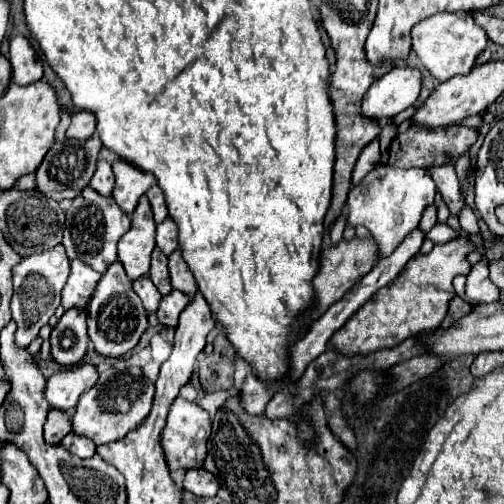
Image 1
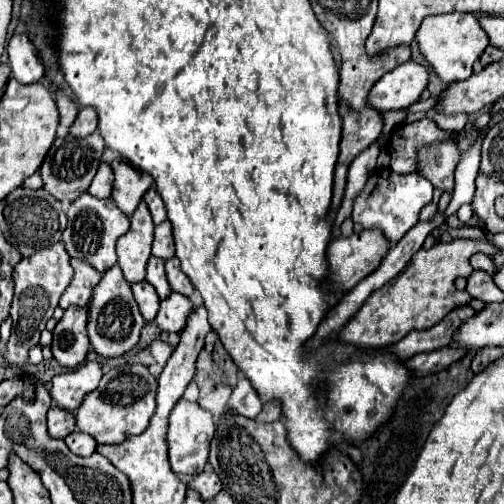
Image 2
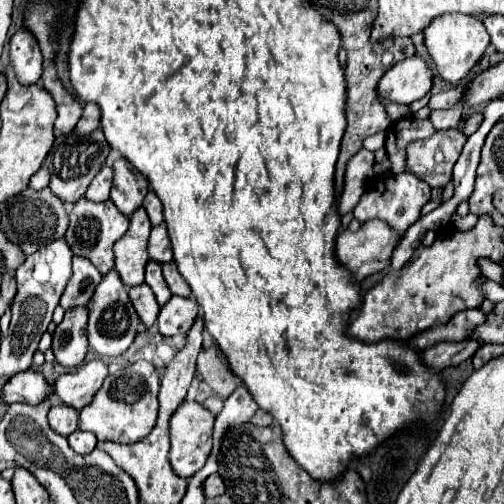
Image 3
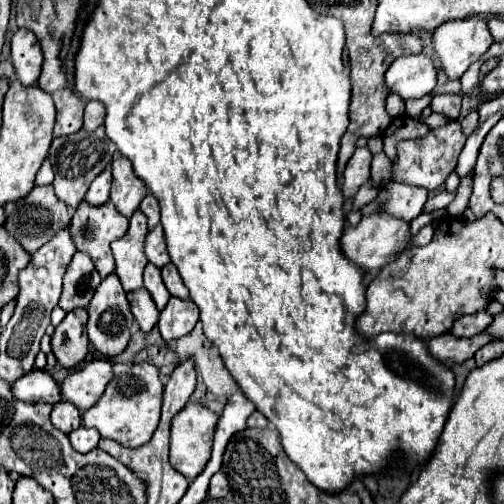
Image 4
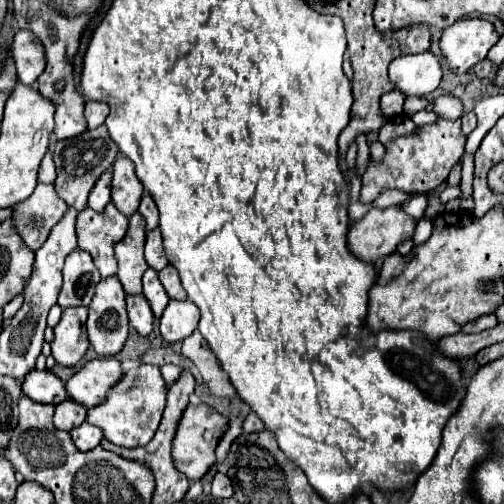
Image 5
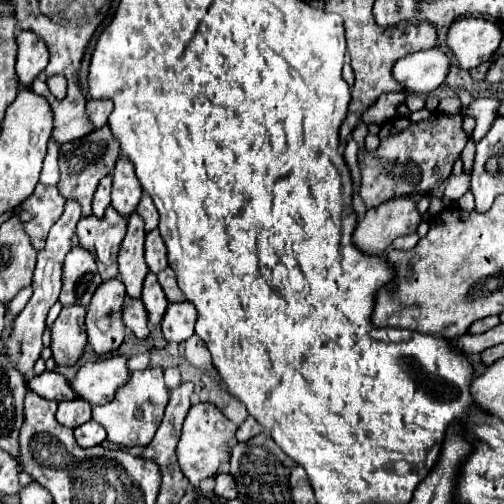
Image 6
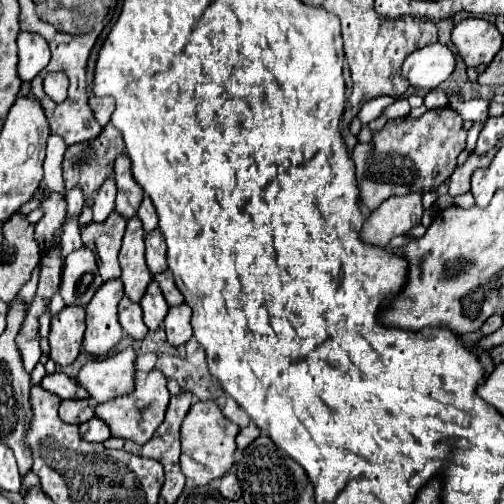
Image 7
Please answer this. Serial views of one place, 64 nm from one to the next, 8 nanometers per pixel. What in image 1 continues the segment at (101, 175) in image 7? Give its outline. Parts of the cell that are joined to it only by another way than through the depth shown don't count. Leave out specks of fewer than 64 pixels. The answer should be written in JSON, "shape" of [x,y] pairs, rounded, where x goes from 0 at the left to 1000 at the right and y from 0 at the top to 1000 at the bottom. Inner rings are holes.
{"shape":[[[183,270],[167,282],[159,278],[123,278],[107,282],[107,290],[87,310],[79,333],[71,337],[71,377],[79,377],[87,389],[119,401],[119,397],[143,397],[151,393],[175,365],[183,345],[190,341],[190,317],[194,302],[202,294],[202,282],[194,270]]]}

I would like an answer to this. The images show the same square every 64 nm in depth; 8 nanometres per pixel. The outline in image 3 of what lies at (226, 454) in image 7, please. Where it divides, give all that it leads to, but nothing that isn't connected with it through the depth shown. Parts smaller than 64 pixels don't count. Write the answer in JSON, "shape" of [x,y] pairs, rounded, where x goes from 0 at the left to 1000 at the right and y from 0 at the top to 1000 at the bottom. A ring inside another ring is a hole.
{"shape":[[[365,798],[345,817],[345,825],[337,833],[337,921],[353,944],[377,948],[393,933],[401,933],[401,925],[409,921],[417,893],[421,893],[425,829],[429,825],[393,798]]]}

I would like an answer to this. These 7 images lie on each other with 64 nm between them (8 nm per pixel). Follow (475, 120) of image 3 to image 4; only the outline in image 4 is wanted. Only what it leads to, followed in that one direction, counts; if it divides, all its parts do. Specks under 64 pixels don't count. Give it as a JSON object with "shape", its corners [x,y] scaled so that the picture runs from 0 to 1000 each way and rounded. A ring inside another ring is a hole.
{"shape":[[[933,222],[917,240],[915,252],[921,268],[931,270],[948,252],[948,222]]]}

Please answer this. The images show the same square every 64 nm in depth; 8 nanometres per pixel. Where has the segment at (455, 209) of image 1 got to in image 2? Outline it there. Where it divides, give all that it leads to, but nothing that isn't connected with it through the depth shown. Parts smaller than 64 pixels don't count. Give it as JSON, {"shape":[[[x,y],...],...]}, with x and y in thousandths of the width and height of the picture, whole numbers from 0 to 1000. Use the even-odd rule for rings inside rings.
{"shape":[[[873,278],[865,286],[845,286],[841,294],[829,294],[829,341],[845,349],[849,361],[857,361],[861,373],[877,381],[901,381],[901,333],[913,317],[913,294],[909,278]]]}

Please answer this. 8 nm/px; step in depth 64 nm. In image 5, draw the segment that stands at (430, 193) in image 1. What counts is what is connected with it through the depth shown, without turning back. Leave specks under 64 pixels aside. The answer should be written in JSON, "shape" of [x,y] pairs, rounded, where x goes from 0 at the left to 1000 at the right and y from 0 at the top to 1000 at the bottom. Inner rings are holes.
{"shape":[[[825,385],[821,393],[798,401],[798,413],[806,425],[813,425],[817,433],[833,437],[841,429],[841,417],[845,417],[845,389],[841,385]]]}

